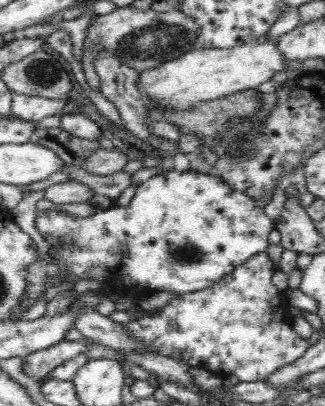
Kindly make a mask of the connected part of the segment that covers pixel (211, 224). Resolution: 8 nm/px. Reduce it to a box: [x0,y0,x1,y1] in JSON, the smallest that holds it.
[34,170,275,297]

